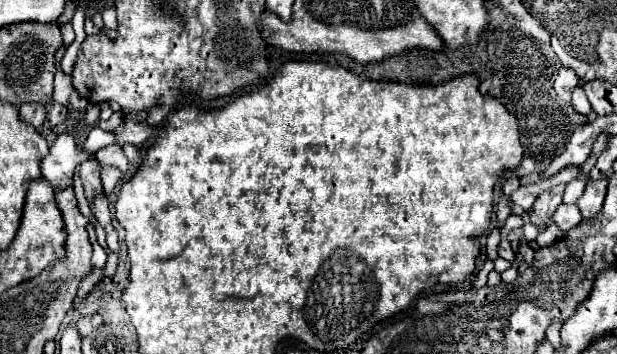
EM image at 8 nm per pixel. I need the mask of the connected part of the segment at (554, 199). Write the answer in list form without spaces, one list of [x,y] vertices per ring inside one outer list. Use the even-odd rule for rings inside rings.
[[[555,186],[555,188],[545,190],[545,192],[541,192],[541,194],[537,196],[537,200],[535,200],[535,204],[533,204],[535,210],[533,210],[533,214],[531,214],[531,222],[533,222],[535,226],[539,226],[541,220],[545,220],[545,222],[549,224],[551,214],[553,214],[555,208],[561,204],[563,190],[565,190],[565,186]]]

